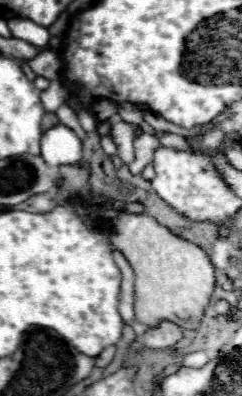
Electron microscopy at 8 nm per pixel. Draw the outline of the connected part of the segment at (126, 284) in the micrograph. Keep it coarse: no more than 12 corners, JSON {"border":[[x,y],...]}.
{"border":[[119,251],[115,263],[123,277],[119,313],[133,323],[133,269]]}

